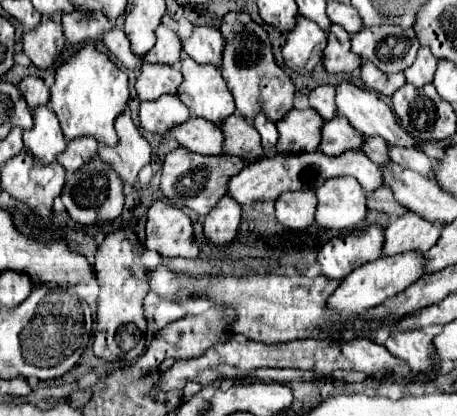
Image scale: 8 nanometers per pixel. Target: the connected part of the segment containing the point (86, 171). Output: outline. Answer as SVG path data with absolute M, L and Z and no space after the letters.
M92 156L88 162L82 164L80 170L66 174L62 202L68 214L80 224L96 224L98 220L114 220L116 216L120 216L124 208L124 180L116 174L116 170L108 162L100 160L98 156Z

